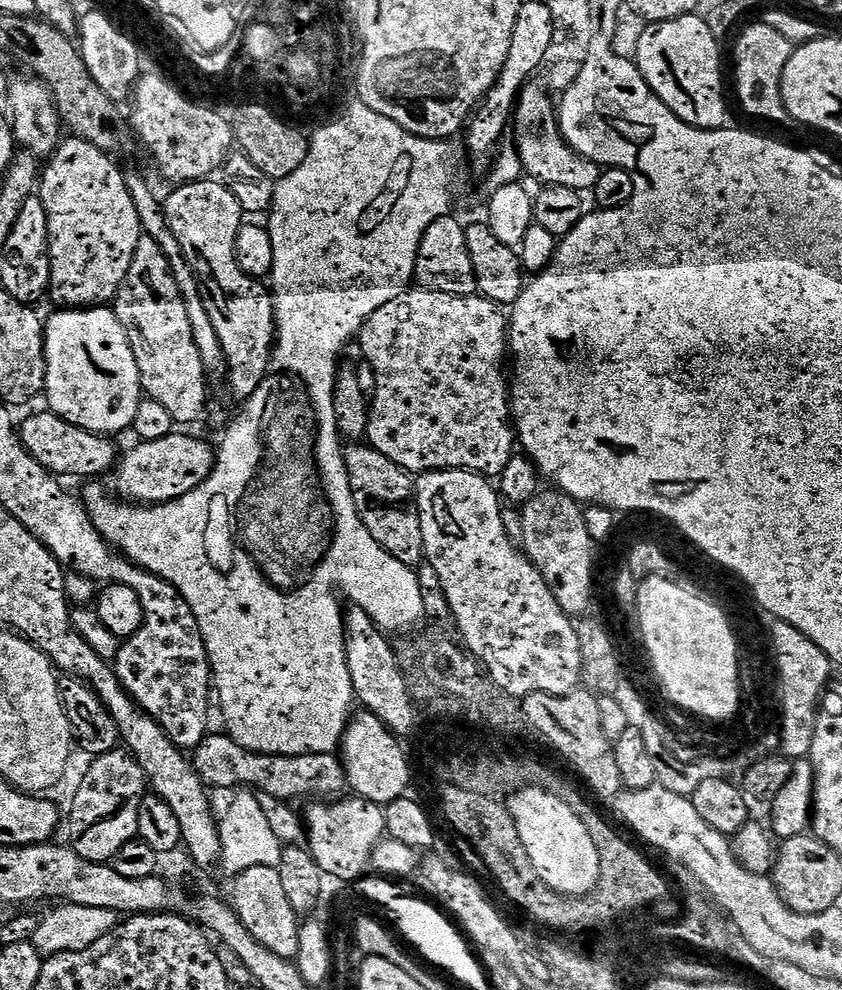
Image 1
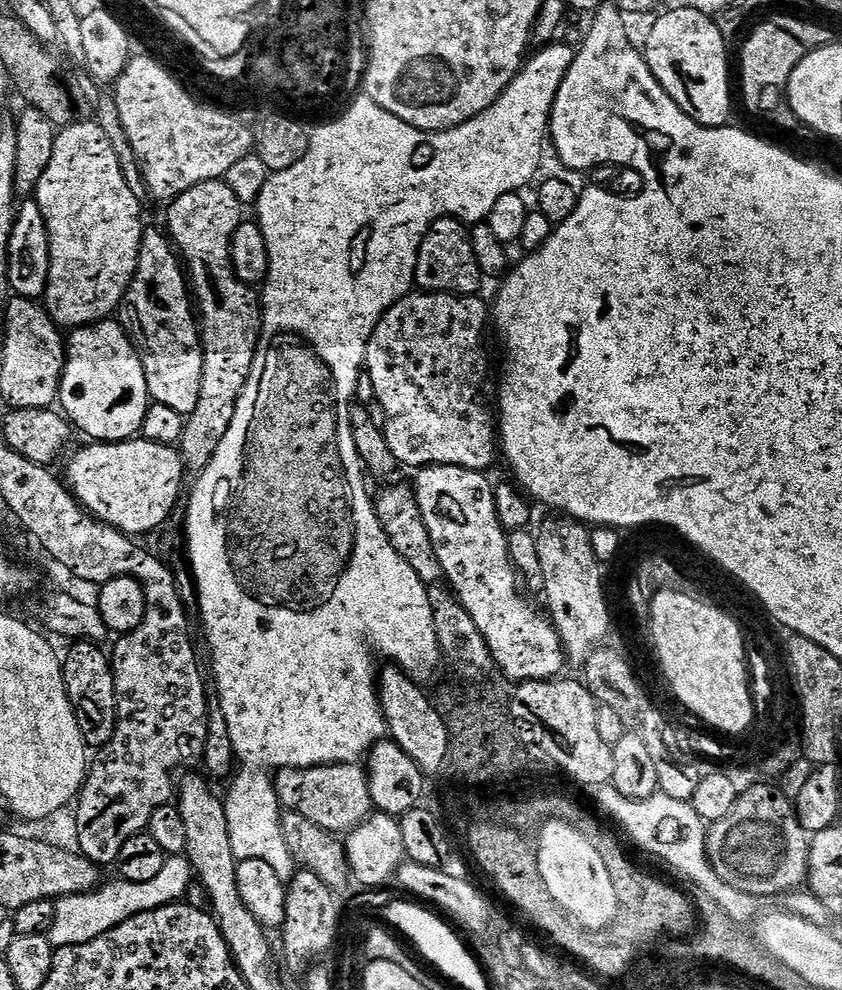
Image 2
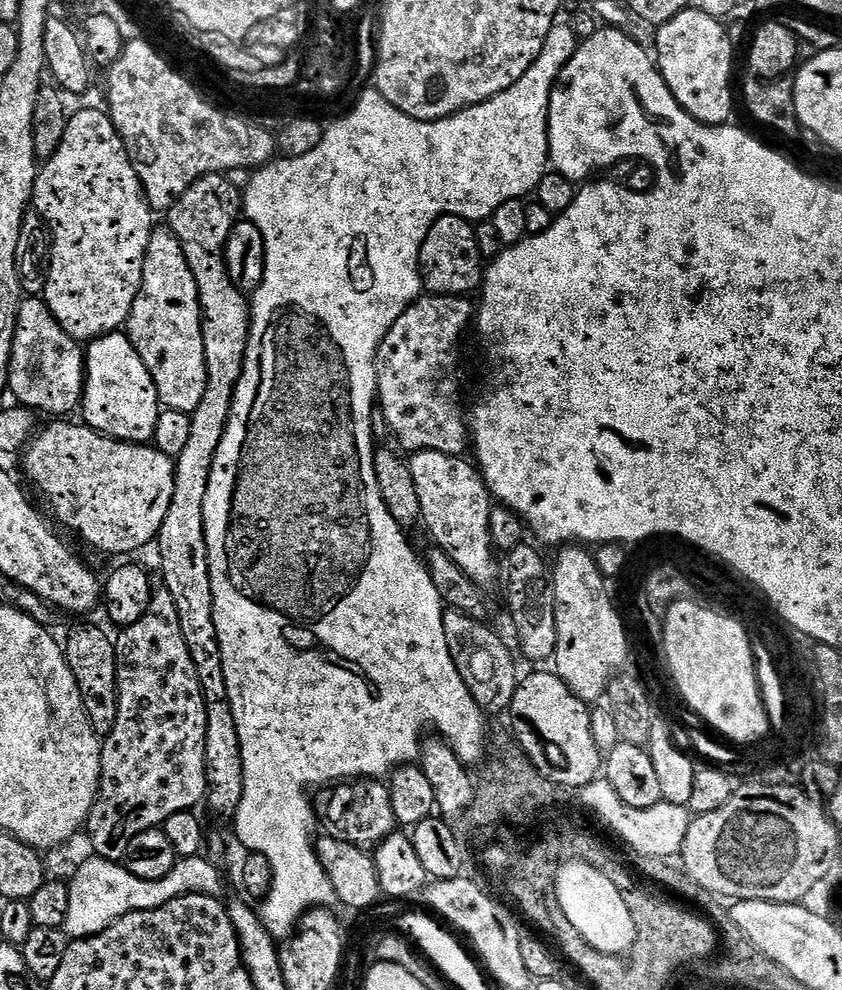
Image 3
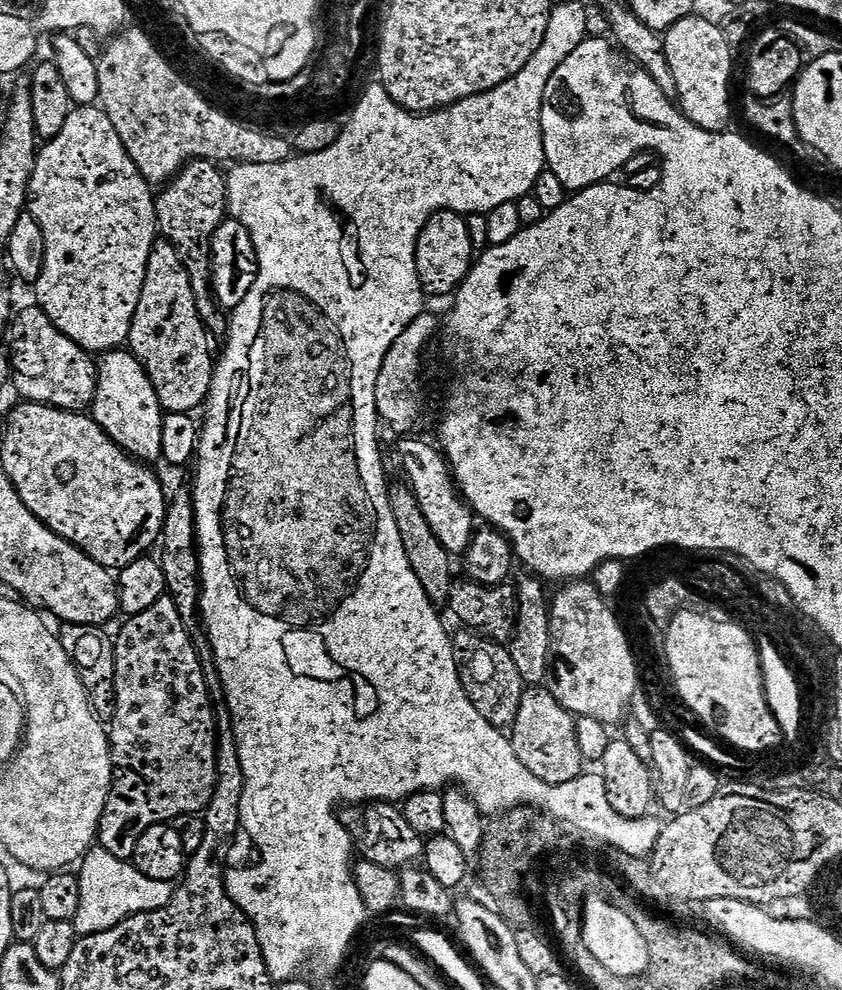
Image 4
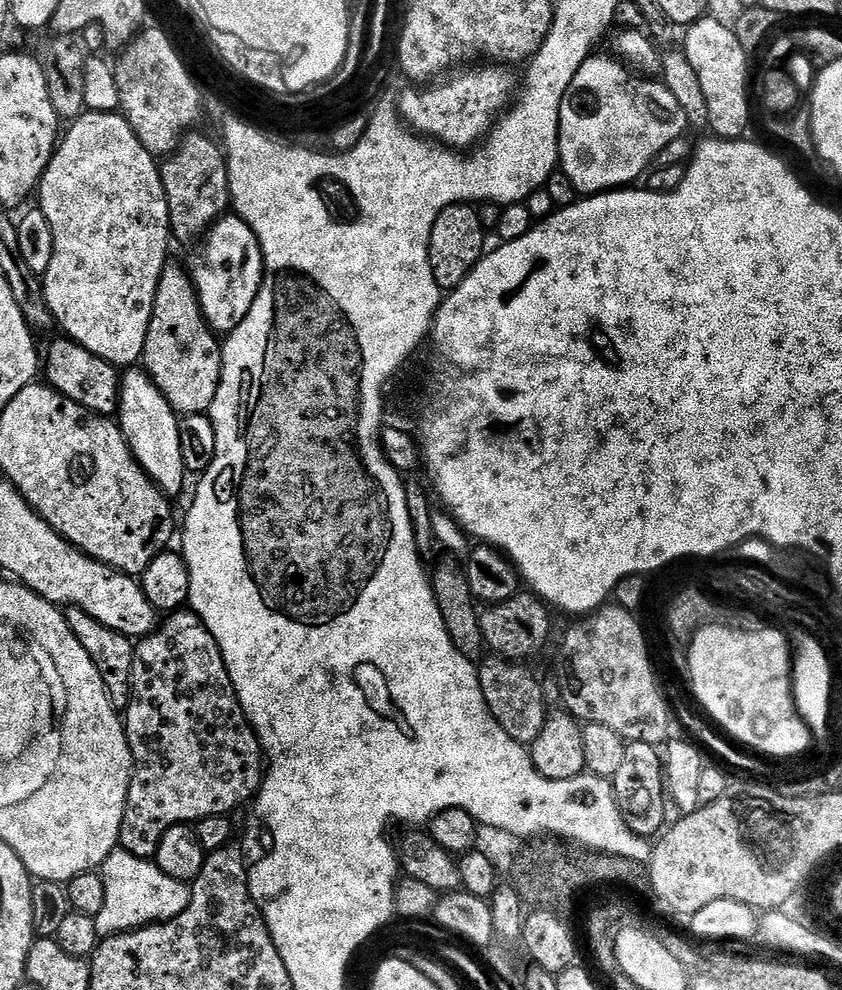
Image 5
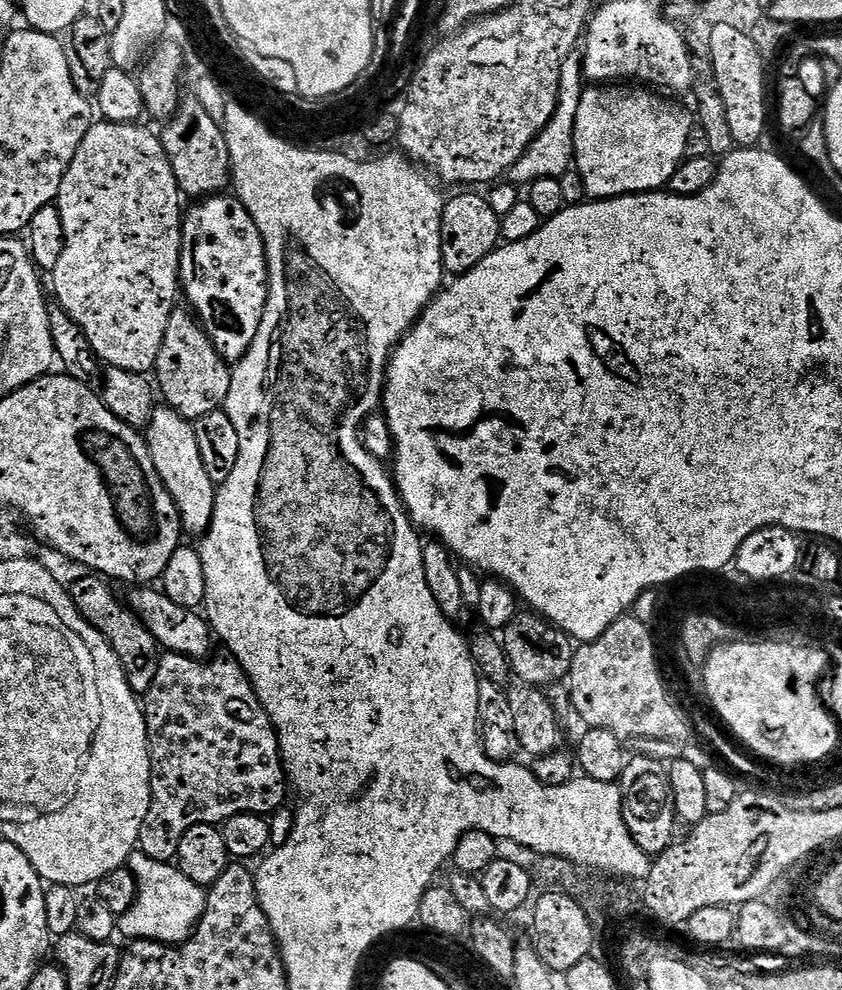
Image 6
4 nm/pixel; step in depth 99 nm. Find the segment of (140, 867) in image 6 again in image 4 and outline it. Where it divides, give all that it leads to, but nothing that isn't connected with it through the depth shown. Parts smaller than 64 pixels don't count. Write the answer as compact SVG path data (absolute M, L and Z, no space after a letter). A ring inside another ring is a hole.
M93 847L79 868L82 898L74 925L81 937L110 930L140 912L153 912L164 908L172 900L174 888L171 883L148 878L146 874L140 873L132 862L118 859L104 847Z

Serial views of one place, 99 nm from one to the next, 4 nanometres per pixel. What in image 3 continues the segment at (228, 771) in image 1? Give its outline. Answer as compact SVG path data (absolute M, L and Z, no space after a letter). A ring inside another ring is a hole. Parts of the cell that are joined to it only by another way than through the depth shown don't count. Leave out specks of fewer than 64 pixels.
M357 778L321 787L314 796L314 811L323 835L365 850L375 850L398 828L388 784L380 778Z

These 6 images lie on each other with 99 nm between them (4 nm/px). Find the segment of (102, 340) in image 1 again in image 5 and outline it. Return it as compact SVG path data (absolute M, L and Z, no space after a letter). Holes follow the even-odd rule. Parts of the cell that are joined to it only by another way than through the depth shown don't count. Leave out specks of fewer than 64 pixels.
M128 370L124 381L118 384L118 418L117 431L124 436L129 444L131 453L139 462L141 471L150 476L154 474L158 483L167 481L170 465L165 457L165 434L167 421L164 420L165 409L162 407L162 397L156 391L147 372L143 370ZM160 406L162 409L160 409ZM164 411L164 412L163 412Z

